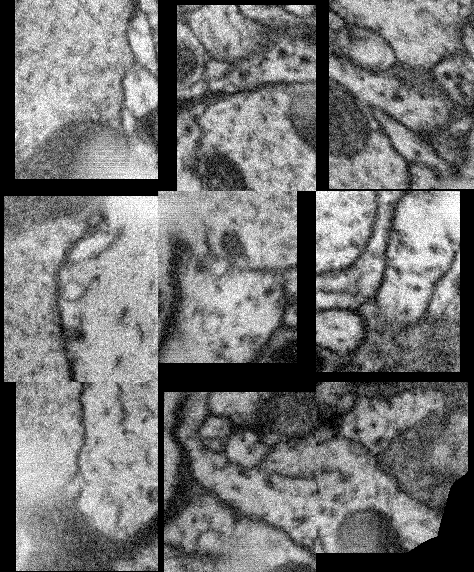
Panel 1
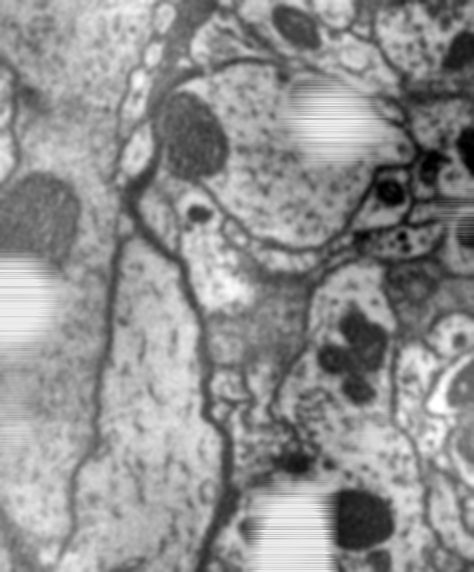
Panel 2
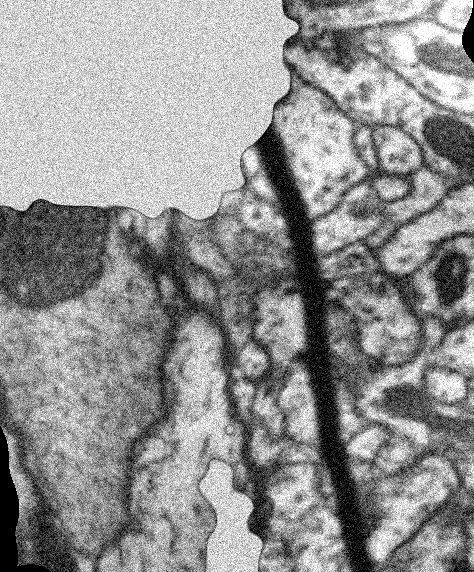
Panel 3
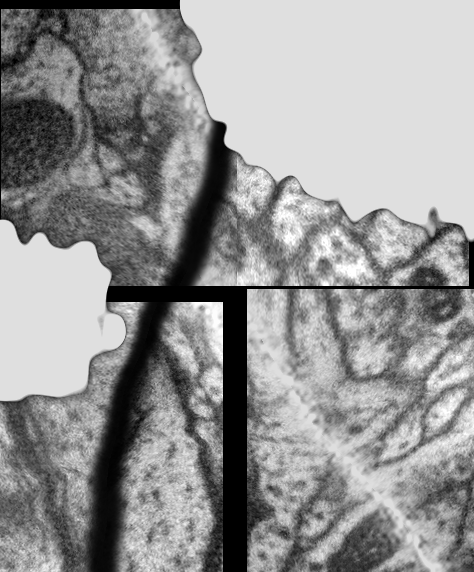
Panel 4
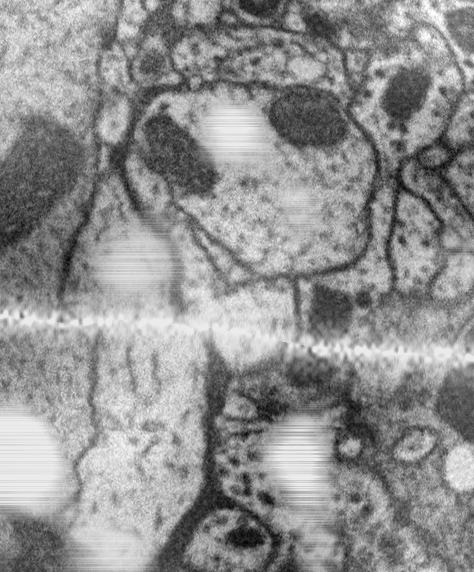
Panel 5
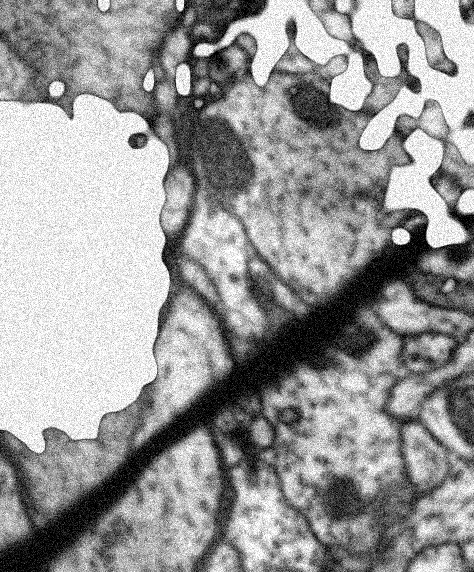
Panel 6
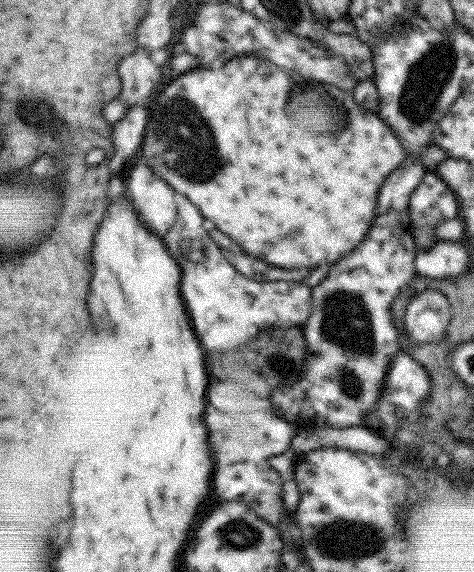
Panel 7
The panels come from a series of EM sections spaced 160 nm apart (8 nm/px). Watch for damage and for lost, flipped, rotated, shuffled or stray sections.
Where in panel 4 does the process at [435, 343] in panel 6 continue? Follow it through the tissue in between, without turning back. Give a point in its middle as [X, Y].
[440, 416]

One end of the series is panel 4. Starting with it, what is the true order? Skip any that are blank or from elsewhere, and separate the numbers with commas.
4, 3, 6, 2, 7, 5, 1

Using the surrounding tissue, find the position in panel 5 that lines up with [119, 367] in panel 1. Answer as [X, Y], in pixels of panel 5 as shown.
[138, 354]

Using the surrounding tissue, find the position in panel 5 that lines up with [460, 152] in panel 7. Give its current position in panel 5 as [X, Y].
[449, 157]

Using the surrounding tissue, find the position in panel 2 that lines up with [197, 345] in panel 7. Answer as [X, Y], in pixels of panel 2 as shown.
[194, 339]

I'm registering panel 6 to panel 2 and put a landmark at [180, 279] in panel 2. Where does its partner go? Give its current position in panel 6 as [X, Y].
[213, 316]

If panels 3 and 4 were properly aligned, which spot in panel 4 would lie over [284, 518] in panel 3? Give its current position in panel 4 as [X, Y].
[252, 524]

